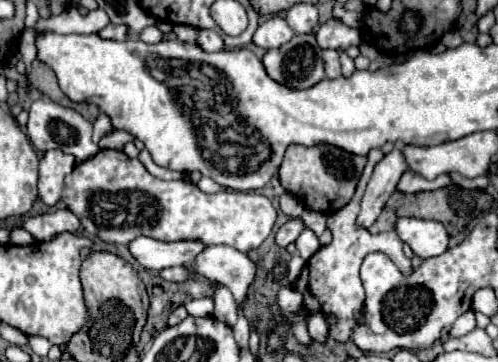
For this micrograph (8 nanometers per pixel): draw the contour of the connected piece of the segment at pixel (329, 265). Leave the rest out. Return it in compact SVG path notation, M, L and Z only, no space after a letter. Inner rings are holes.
M373 148L367 154L367 164L365 164L365 170L359 178L359 184L357 184L357 190L351 198L351 202L345 208L341 208L339 212L333 212L333 214L327 216L327 228L331 228L331 232L333 232L333 242L329 246L321 246L319 252L315 252L315 256L311 256L311 260L307 260L305 268L301 270L301 274L299 274L299 278L293 286L293 290L303 294L303 308L307 312L307 318L321 312L321 314L329 314L329 318L337 320L333 326L329 326L329 336L335 342L347 342L351 338L353 330L355 330L355 324L363 316L365 294L363 294L363 284L361 284L361 278L359 278L359 268L361 268L361 262L367 254L383 252L395 262L395 266L403 272L403 276L409 276L413 272L411 260L403 254L403 242L399 240L395 230L381 232L381 234L371 234L369 230L357 226L357 210L359 210L361 196L363 196L365 186L371 178L373 166L381 158L383 158L381 148ZM303 278L307 278L305 286L303 286Z

